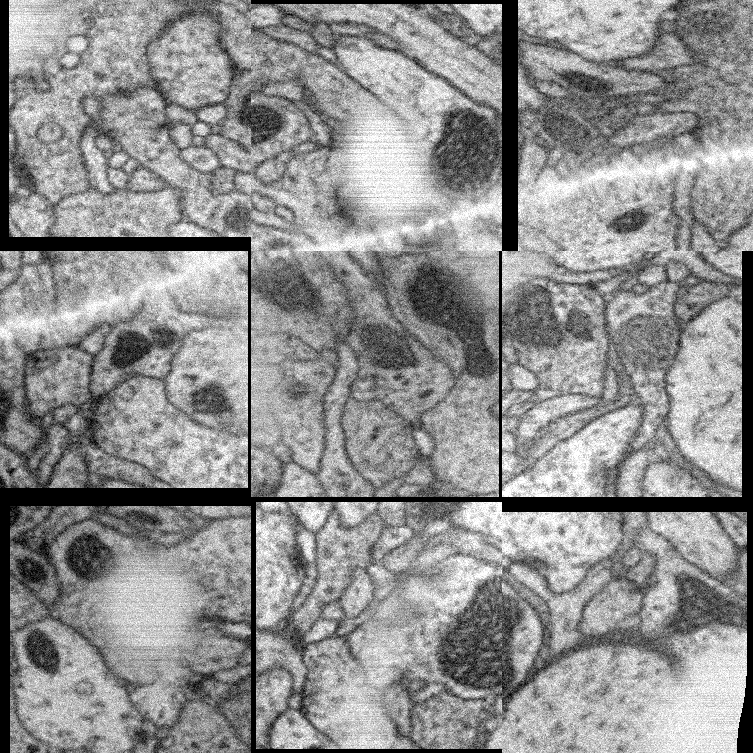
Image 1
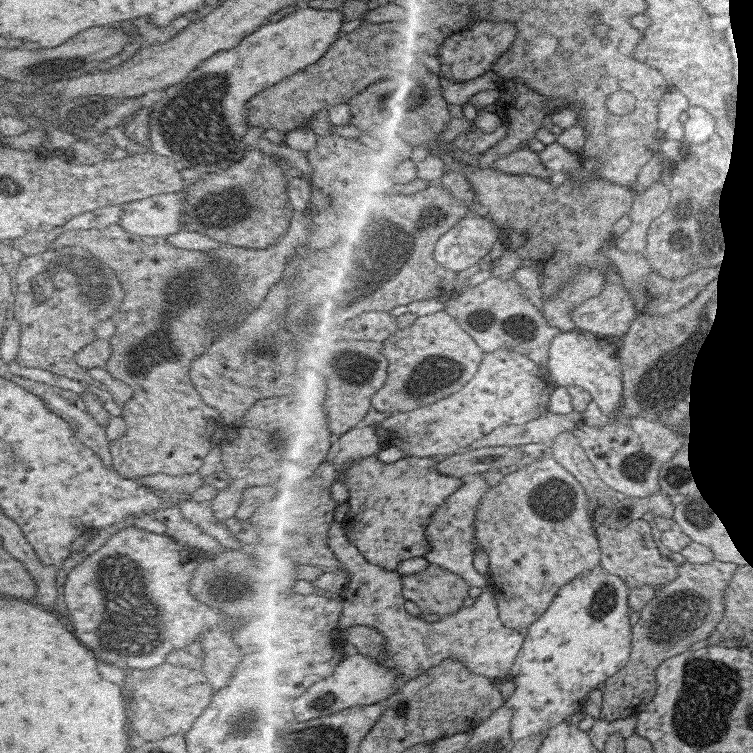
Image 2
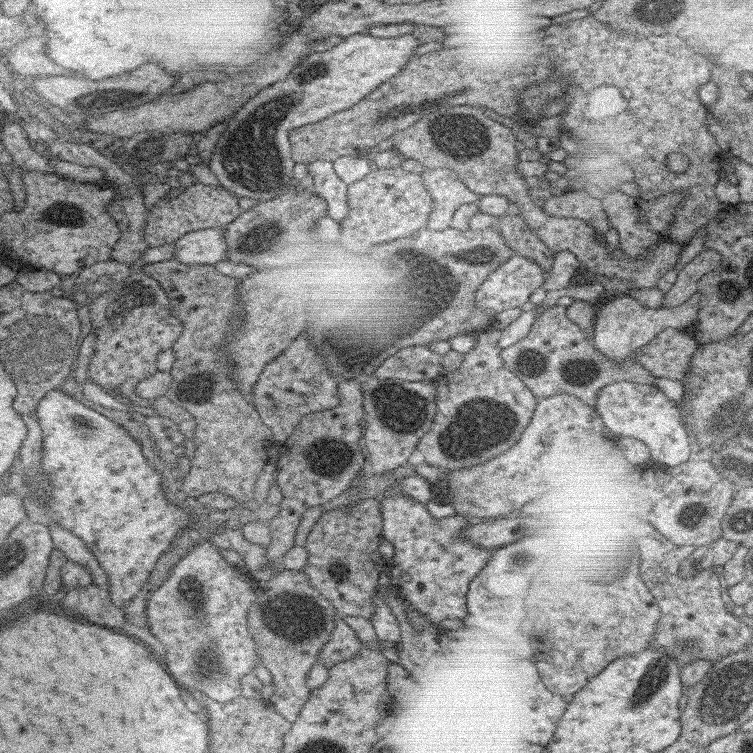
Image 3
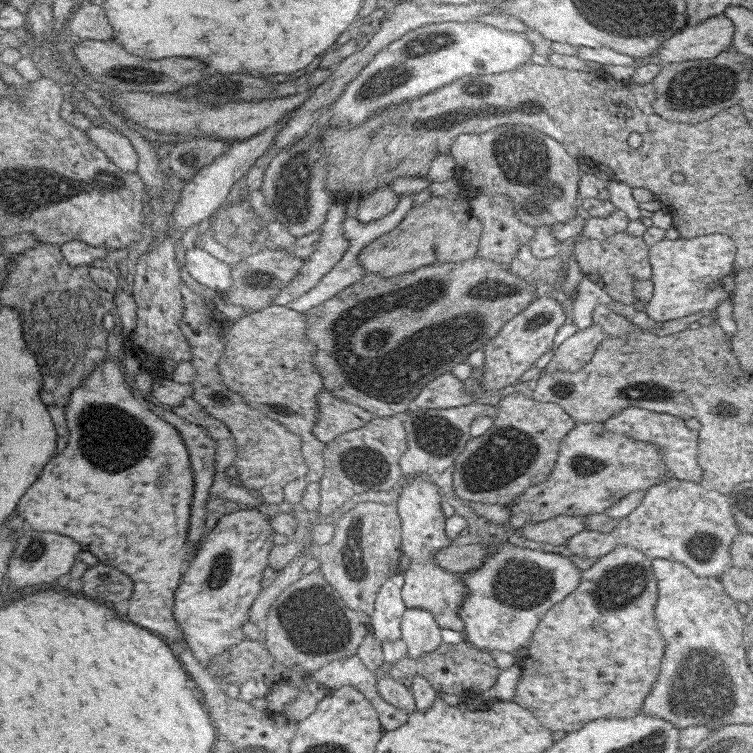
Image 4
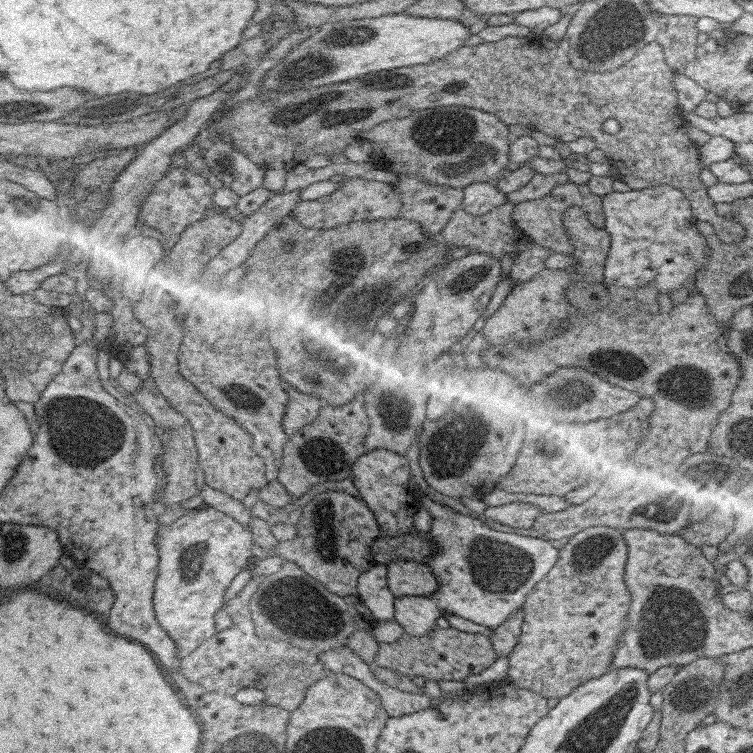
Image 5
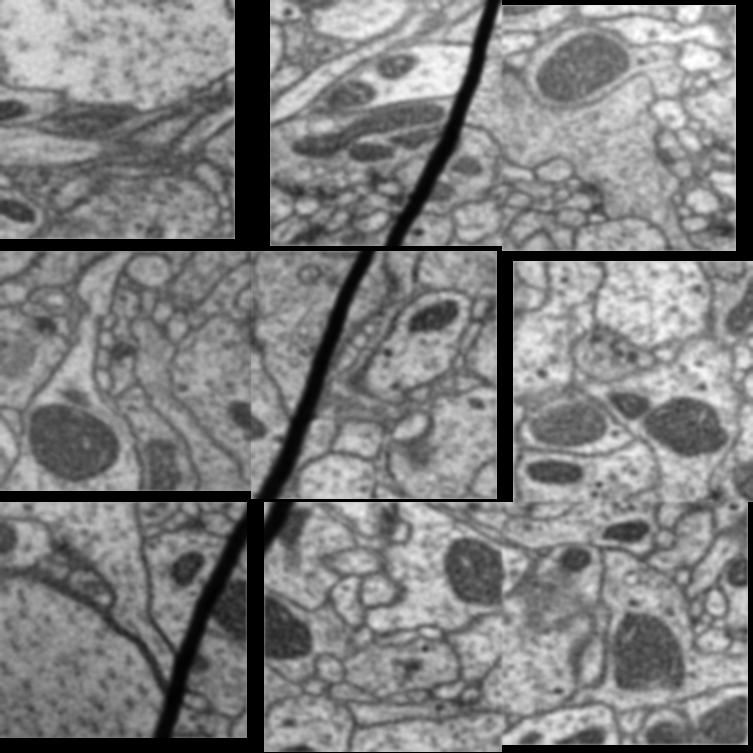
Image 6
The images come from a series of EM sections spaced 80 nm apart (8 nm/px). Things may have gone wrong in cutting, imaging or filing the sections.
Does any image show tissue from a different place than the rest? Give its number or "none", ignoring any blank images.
none

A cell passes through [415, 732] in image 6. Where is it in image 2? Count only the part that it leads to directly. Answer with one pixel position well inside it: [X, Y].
[374, 598]

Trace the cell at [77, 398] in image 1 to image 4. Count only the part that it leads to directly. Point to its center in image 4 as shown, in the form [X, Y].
[678, 444]

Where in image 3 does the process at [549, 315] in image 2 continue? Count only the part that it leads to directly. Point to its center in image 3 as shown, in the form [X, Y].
[622, 326]

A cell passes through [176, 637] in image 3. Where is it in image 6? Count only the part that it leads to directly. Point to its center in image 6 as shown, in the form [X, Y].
[192, 571]

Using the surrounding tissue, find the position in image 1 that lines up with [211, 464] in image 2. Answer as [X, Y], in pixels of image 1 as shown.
[425, 473]

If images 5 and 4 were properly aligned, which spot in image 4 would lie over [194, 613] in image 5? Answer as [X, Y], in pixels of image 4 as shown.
[217, 613]

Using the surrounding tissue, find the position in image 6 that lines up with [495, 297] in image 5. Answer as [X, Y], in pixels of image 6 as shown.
[474, 329]

